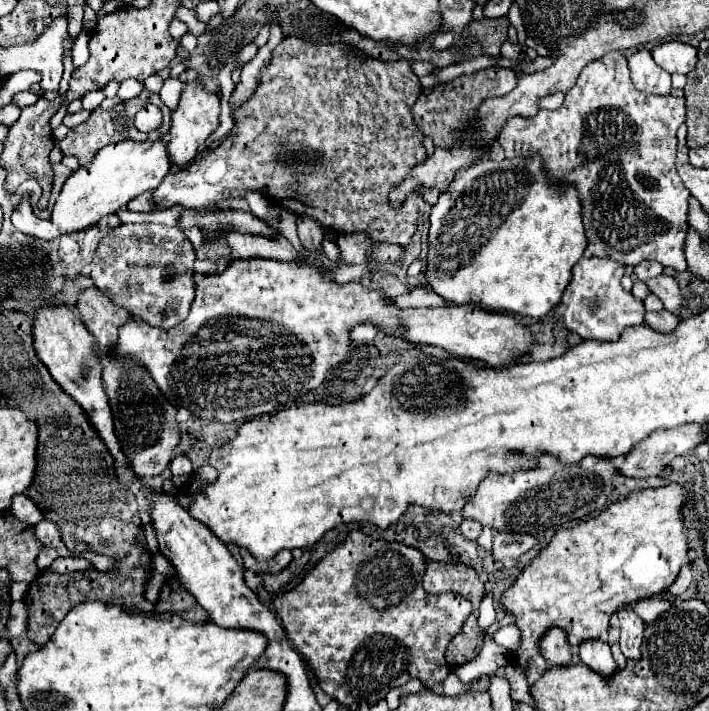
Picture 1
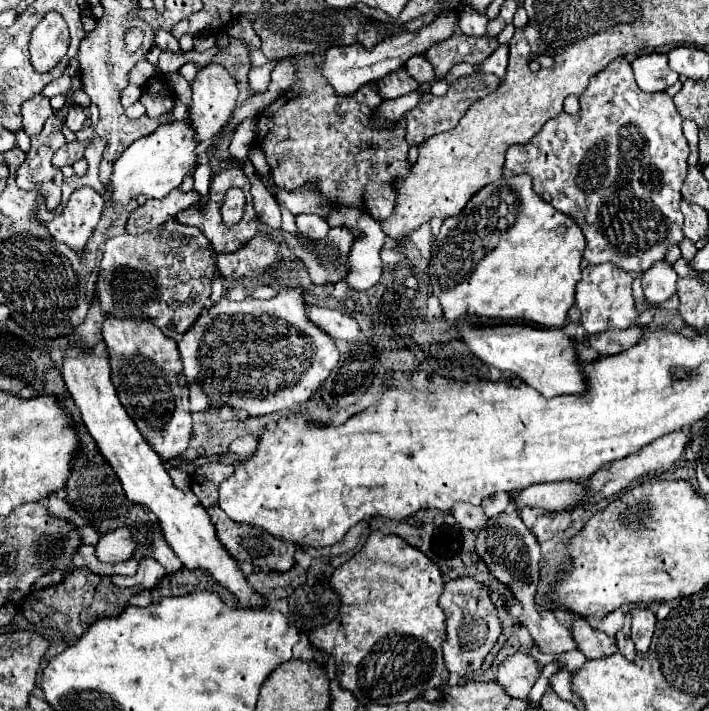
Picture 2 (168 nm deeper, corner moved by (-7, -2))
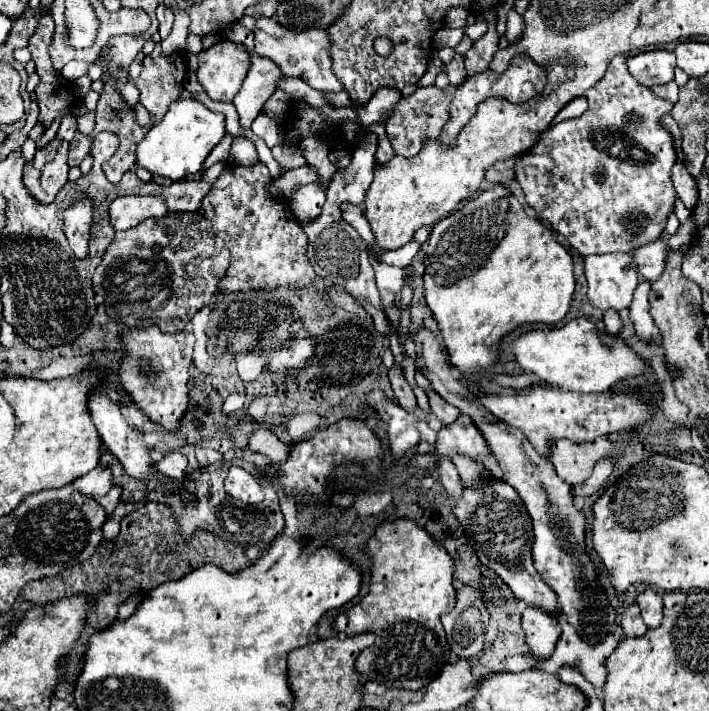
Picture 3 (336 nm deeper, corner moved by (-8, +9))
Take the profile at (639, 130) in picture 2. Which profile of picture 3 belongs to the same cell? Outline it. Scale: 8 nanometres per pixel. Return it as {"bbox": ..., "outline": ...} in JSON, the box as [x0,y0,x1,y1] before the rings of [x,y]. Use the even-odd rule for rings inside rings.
{"bbox":[515,55,677,257],"outline":[[[625,55],[611,59],[603,79],[587,91],[587,101],[589,109],[581,117],[549,125],[533,149],[515,157],[515,177],[525,193],[525,201],[535,209],[539,219],[561,233],[583,257],[617,251],[631,253],[665,233],[667,217],[675,207],[671,169],[677,163],[677,153],[671,131],[661,123],[661,117],[671,113],[673,103],[657,97],[645,85],[637,85],[627,73]]]}

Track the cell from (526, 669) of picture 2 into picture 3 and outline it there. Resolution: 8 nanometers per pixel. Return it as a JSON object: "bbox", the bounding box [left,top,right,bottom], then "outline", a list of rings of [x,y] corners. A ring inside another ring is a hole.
{"bbox":[521,607,561,661],"outline":[[[527,607],[521,617],[521,627],[525,631],[525,643],[527,643],[529,655],[537,661],[551,657],[555,643],[561,635],[559,619],[551,617],[543,609]]]}

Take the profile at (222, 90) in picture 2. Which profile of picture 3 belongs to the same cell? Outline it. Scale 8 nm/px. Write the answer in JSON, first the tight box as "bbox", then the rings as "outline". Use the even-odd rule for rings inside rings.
{"bbox":[197,41,249,101],"outline":[[[219,41],[199,53],[197,77],[213,101],[233,101],[249,69],[249,53],[233,41]]]}

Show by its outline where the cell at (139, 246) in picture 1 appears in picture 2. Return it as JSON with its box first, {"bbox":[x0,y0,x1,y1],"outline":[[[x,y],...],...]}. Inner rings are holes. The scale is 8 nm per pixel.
{"bbox":[96,220,216,338],"outline":[[[170,220],[152,232],[110,238],[100,264],[96,294],[106,314],[122,320],[150,320],[168,338],[178,338],[206,308],[214,276],[216,258],[210,240],[200,228]]]}

